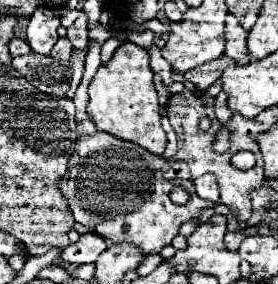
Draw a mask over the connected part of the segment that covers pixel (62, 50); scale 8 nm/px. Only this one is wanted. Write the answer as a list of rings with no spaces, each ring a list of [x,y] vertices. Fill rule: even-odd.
[[[59,39],[59,41],[55,43],[53,51],[51,51],[51,57],[57,59],[57,61],[65,61],[65,63],[67,63],[69,57],[71,57],[71,51],[73,51],[71,41],[69,41],[69,39]]]

